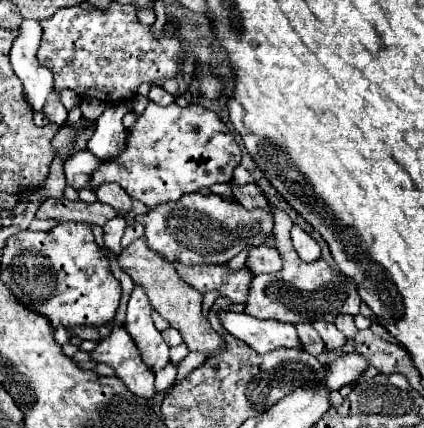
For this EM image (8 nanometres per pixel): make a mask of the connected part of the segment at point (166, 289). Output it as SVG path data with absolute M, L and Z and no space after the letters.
M143 236L133 240L119 254L119 264L133 278L135 284L145 286L153 310L157 310L173 328L181 332L183 342L187 344L191 352L203 352L205 356L217 356L217 352L225 350L225 340L221 340L221 336L209 326L209 320L203 314L203 294L197 292L193 286L185 284L175 272L175 266L169 264L169 260L161 260L157 252L149 252L149 246L145 246Z

